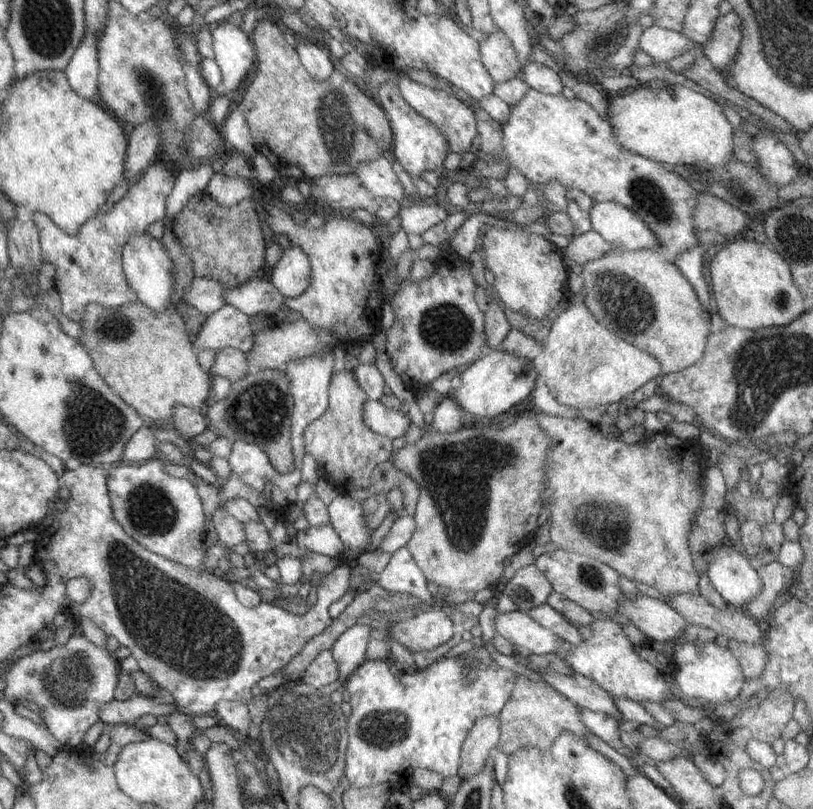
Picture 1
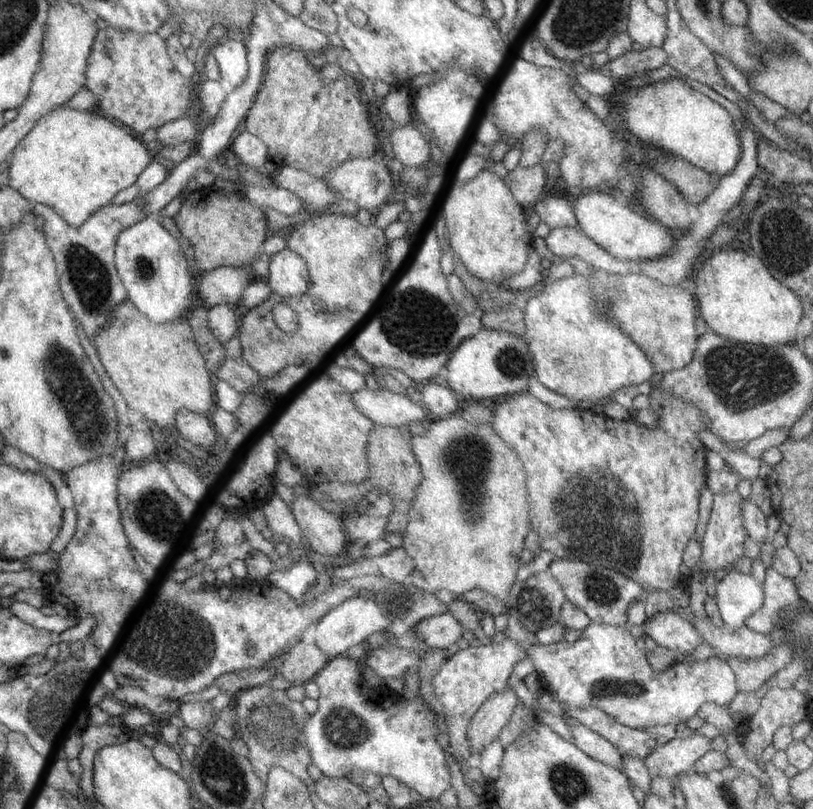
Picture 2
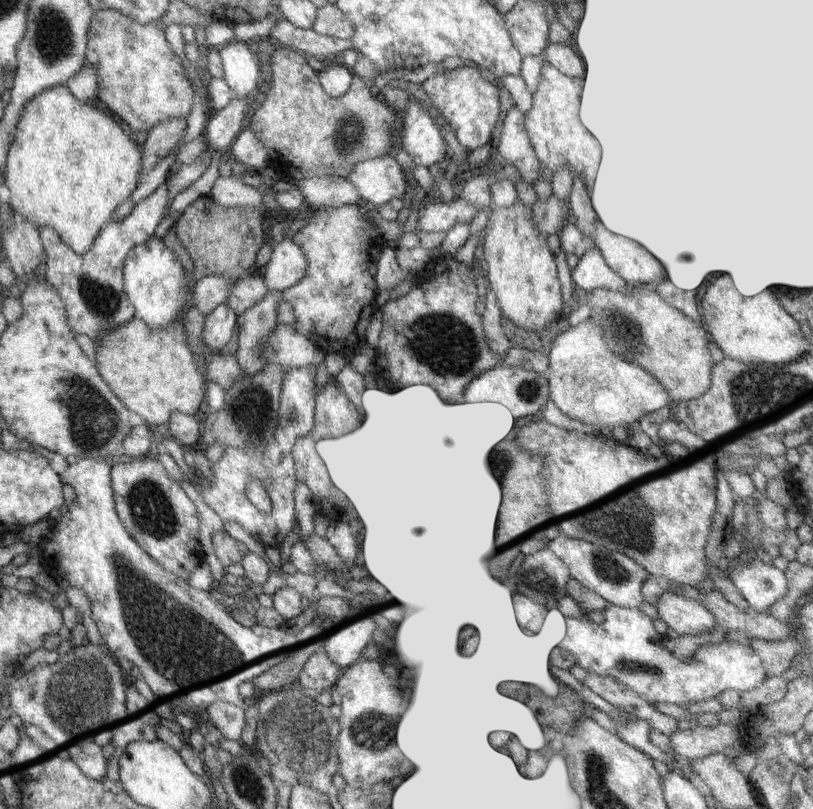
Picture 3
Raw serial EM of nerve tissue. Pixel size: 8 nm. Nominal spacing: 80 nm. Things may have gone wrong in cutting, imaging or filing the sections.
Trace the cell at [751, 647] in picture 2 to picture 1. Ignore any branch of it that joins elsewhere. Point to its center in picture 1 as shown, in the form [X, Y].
[695, 610]

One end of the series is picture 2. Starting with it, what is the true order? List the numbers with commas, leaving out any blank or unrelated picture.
2, 3, 1

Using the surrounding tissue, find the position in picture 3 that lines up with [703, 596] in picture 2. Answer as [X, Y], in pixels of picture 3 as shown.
[724, 587]

